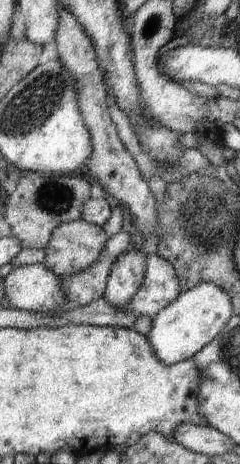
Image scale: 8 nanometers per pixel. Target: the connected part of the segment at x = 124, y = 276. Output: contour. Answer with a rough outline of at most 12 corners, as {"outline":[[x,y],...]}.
{"outline":[[123,251],[109,271],[104,298],[125,307],[145,277],[146,254]]}

